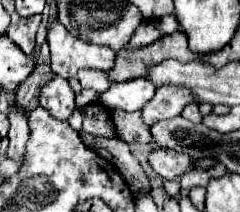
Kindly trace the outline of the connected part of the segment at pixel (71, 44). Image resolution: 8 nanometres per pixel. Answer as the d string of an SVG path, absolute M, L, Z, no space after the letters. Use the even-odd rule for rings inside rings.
M58 21L48 29L48 43L52 53L52 71L60 77L72 77L84 67L94 67L102 71L110 71L114 67L116 53L112 49L102 49L100 45L90 45L78 41L66 33L64 25Z

